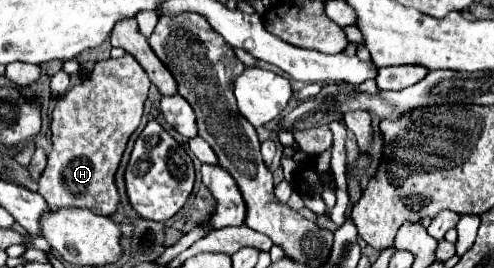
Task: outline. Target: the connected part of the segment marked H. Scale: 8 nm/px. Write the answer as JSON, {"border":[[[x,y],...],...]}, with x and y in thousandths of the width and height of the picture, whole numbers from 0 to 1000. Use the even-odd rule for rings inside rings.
{"border":[[[253,201],[245,216],[196,231],[180,269],[180,291],[136,336],[128,358],[103,351],[103,366],[115,366],[103,425],[107,560],[75,709],[103,784],[176,776],[204,806],[237,791],[245,739],[233,694],[233,642],[261,507],[285,455],[302,321],[302,284],[285,239],[265,201]],[[209,410],[221,410],[221,478]]]}

